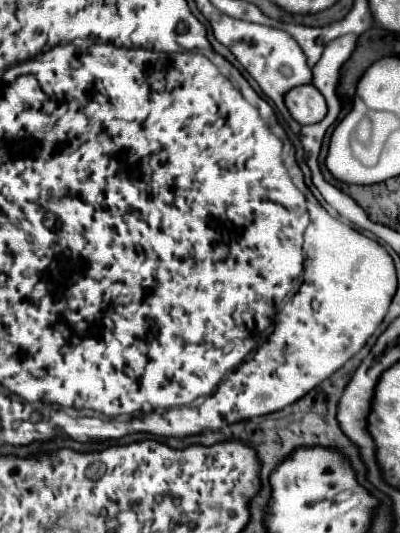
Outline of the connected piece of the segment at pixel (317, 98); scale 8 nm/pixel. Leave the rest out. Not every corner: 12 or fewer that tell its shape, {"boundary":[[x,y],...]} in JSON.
{"boundary":[[313,85],[287,93],[285,103],[299,125],[327,115],[325,97]]}

